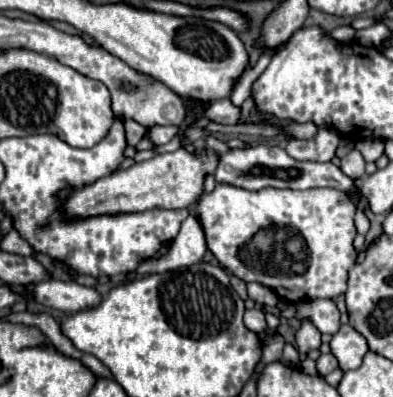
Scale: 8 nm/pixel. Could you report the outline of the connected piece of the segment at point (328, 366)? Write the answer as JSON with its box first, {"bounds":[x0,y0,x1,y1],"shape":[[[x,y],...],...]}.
{"bounds":[317,354,339,376],"shape":[[[321,354],[319,360],[317,360],[317,370],[319,370],[321,376],[333,372],[337,366],[339,366],[339,364],[337,364],[337,358],[335,358],[333,354]]]}

